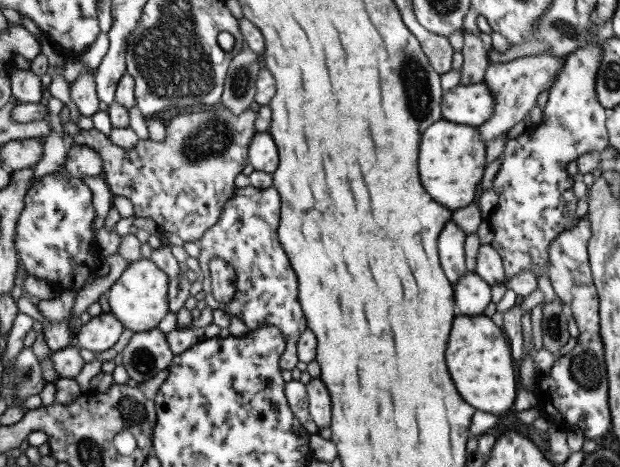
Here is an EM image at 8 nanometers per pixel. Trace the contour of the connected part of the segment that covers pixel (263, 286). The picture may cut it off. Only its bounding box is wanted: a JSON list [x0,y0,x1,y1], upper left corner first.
[196,187,315,371]

